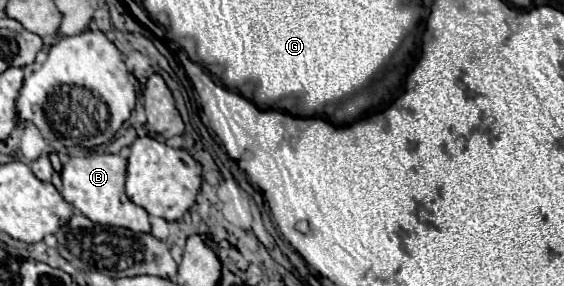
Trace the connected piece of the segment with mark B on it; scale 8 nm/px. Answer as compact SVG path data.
M88 154L70 158L62 170L62 198L80 210L92 222L116 228L128 228L132 232L150 232L150 216L144 208L128 200L124 192L126 182L126 160L118 154Z

